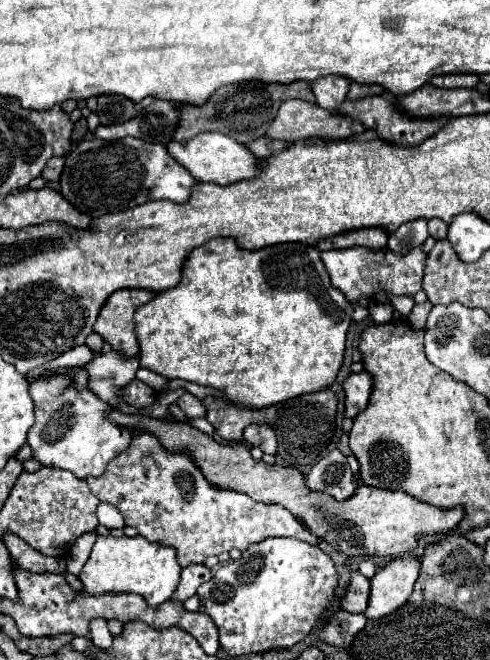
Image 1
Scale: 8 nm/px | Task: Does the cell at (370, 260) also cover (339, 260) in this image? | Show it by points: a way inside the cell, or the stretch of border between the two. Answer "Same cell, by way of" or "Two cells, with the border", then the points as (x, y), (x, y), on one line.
Same cell, by way of (353, 260)

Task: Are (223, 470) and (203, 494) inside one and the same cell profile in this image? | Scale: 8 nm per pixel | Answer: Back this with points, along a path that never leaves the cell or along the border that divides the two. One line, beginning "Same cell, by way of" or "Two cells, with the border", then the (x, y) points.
Two cells, with the border (195, 462), (204, 478), (209, 480), (210, 486), (217, 487), (218, 490), (241, 493)

